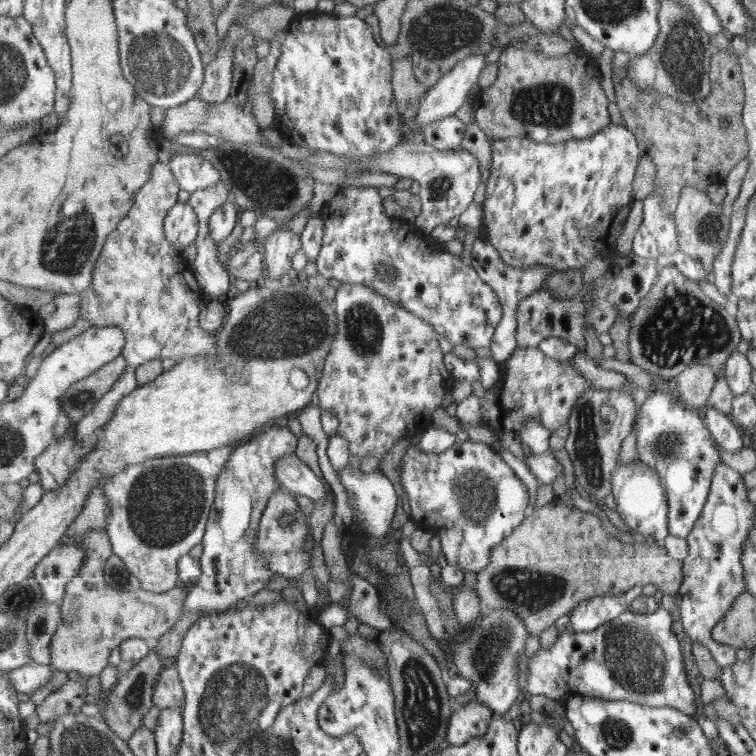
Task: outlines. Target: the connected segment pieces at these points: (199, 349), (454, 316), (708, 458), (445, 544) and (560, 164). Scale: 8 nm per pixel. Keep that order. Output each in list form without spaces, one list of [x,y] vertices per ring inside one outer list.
[[[170,163],[155,164],[151,180],[131,206],[127,216],[108,236],[102,255],[94,266],[92,286],[80,293],[80,316],[93,322],[94,327],[113,326],[125,331],[126,347],[121,355],[128,360],[127,372],[107,392],[97,406],[75,426],[77,444],[93,438],[94,434],[114,415],[116,404],[129,396],[140,384],[135,380],[135,368],[149,360],[171,358],[178,362],[190,356],[218,354],[218,332],[201,330],[201,300],[204,290],[182,252],[167,240],[164,220],[179,200],[179,182]]]
[[[345,186],[321,208],[320,215],[325,221],[325,228],[322,249],[315,263],[323,277],[335,278],[340,283],[370,286],[385,298],[422,317],[452,345],[462,344],[474,349],[490,348],[504,313],[504,307],[494,288],[479,276],[470,261],[465,262],[432,239],[420,236],[409,220],[385,216],[379,188]]]
[[[658,390],[639,407],[636,423],[634,424],[634,434],[636,434],[636,446],[638,449],[638,458],[647,466],[654,468],[661,477],[664,488],[667,491],[670,503],[668,512],[670,535],[688,539],[695,523],[699,521],[707,499],[710,498],[710,490],[716,470],[721,462],[721,452],[719,444],[714,439],[712,432],[706,425],[703,411],[690,407],[682,402],[673,402],[667,392]]]
[[[467,440],[455,443],[441,454],[435,454],[425,453],[418,443],[407,448],[402,462],[399,481],[412,512],[415,513],[416,508],[445,508],[443,518],[447,520],[447,524],[441,526],[441,530],[445,532],[440,537],[442,552],[449,565],[460,567],[464,573],[483,572],[491,563],[494,548],[505,543],[527,518],[531,498],[529,489],[492,445]]]
[[[611,124],[607,126],[603,131],[590,136],[585,139],[571,139],[565,143],[541,143],[536,140],[529,140],[527,138],[520,137],[511,137],[508,139],[494,139],[493,144],[491,145],[492,149],[492,166],[490,170],[490,177],[488,179],[488,184],[486,185],[486,198],[483,202],[483,228],[482,234],[484,239],[493,244],[493,246],[499,251],[500,257],[510,266],[514,266],[515,268],[528,268],[529,266],[540,266],[540,264],[546,264],[546,266],[552,266],[554,270],[557,271],[565,271],[565,270],[575,270],[576,268],[583,268],[587,266],[587,264],[591,264],[591,260],[593,258],[597,258],[599,254],[608,254],[611,252],[612,255],[615,253],[615,246],[617,246],[617,240],[619,240],[619,236],[621,236],[621,232],[623,232],[623,228],[625,228],[625,222],[627,222],[627,218],[629,218],[629,212],[631,212],[631,204],[633,204],[633,182],[635,182],[635,175],[638,174],[638,166],[639,166],[639,156],[643,154],[641,151],[641,142],[638,140],[637,134],[629,128],[626,124]]]

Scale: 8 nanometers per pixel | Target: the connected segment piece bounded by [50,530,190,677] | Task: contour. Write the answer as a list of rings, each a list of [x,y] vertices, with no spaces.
[[[91,530],[77,548],[87,553],[87,560],[81,568],[81,574],[67,586],[61,601],[62,621],[50,644],[50,651],[52,664],[60,673],[95,677],[109,665],[113,648],[117,648],[124,640],[143,638],[155,645],[163,634],[168,634],[184,611],[190,589],[180,585],[162,594],[143,589],[136,592],[117,591],[106,582],[105,576],[105,564],[114,556],[109,534]]]

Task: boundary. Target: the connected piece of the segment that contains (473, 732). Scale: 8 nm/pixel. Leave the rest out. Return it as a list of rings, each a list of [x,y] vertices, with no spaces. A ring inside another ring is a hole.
[[[476,697],[466,705],[456,706],[448,728],[448,743],[463,746],[472,738],[483,736],[495,716],[496,712]]]

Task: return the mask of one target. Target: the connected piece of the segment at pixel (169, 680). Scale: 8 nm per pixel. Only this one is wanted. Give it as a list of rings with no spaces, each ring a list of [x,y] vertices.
[[[176,667],[163,668],[154,687],[154,704],[162,710],[185,707],[186,690]]]

